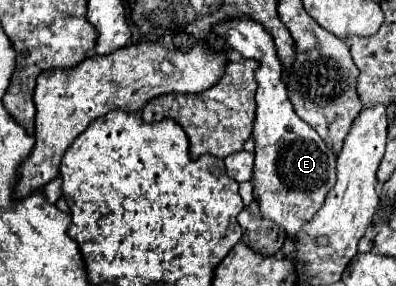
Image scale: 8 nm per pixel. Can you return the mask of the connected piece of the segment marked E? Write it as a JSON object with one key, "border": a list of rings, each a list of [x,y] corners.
{"border":[[[249,17],[243,19],[233,19],[233,21],[223,21],[215,27],[217,35],[221,35],[233,49],[237,49],[245,59],[255,59],[259,61],[259,69],[255,71],[255,81],[257,81],[257,117],[255,117],[255,127],[253,127],[253,139],[255,139],[255,171],[253,171],[253,193],[255,199],[261,205],[261,213],[275,221],[279,227],[287,231],[287,235],[297,235],[297,231],[303,227],[303,223],[311,221],[311,217],[321,209],[329,189],[335,183],[335,155],[333,151],[325,145],[325,141],[317,135],[317,131],[307,125],[303,119],[297,117],[293,111],[293,105],[287,97],[287,87],[281,81],[281,63],[277,59],[277,51],[273,45],[271,35],[259,25],[253,23]]]}

